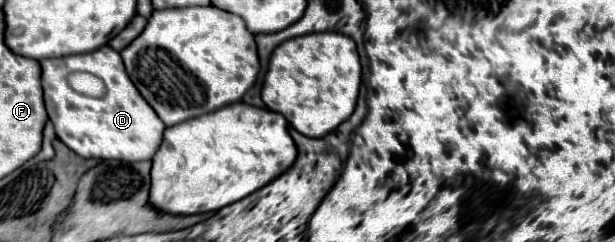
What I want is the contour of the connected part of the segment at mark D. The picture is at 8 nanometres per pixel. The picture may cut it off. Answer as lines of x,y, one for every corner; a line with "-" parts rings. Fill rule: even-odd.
102,46
88,54
62,56
52,60
42,60
42,88
44,88
44,104
48,110
48,118
54,124
56,136
82,158
100,158
100,160
126,160
140,162
152,160
156,154
162,134
166,126
162,120
150,110
144,98
138,94
134,84
130,82
122,58
110,46
-
72,70
84,70
102,78
108,94
102,98
92,98
70,90
66,82
66,74

